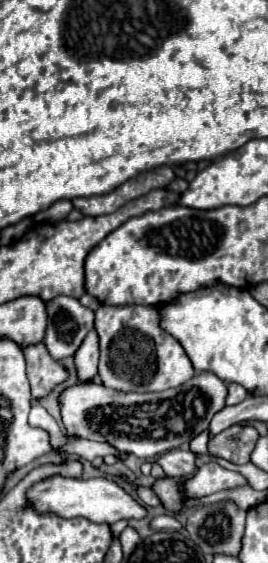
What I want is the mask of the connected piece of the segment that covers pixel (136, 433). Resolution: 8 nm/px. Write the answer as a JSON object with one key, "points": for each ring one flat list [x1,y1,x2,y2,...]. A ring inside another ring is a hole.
{"points":[[199,371,181,387,161,393,125,393,107,389,101,383,75,385,61,395,61,415,69,435,109,443,117,451,139,459,153,459,171,449,189,447,191,439,209,429,215,413,225,407,227,383,211,371]]}

